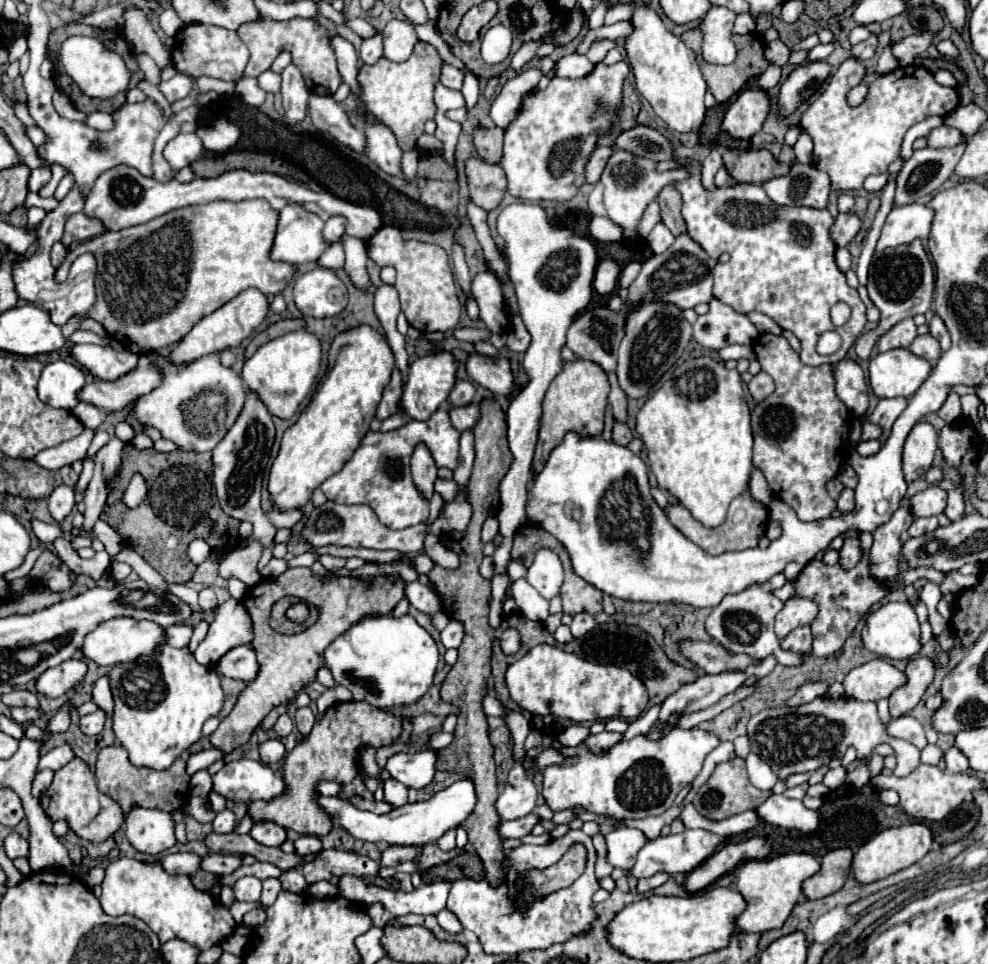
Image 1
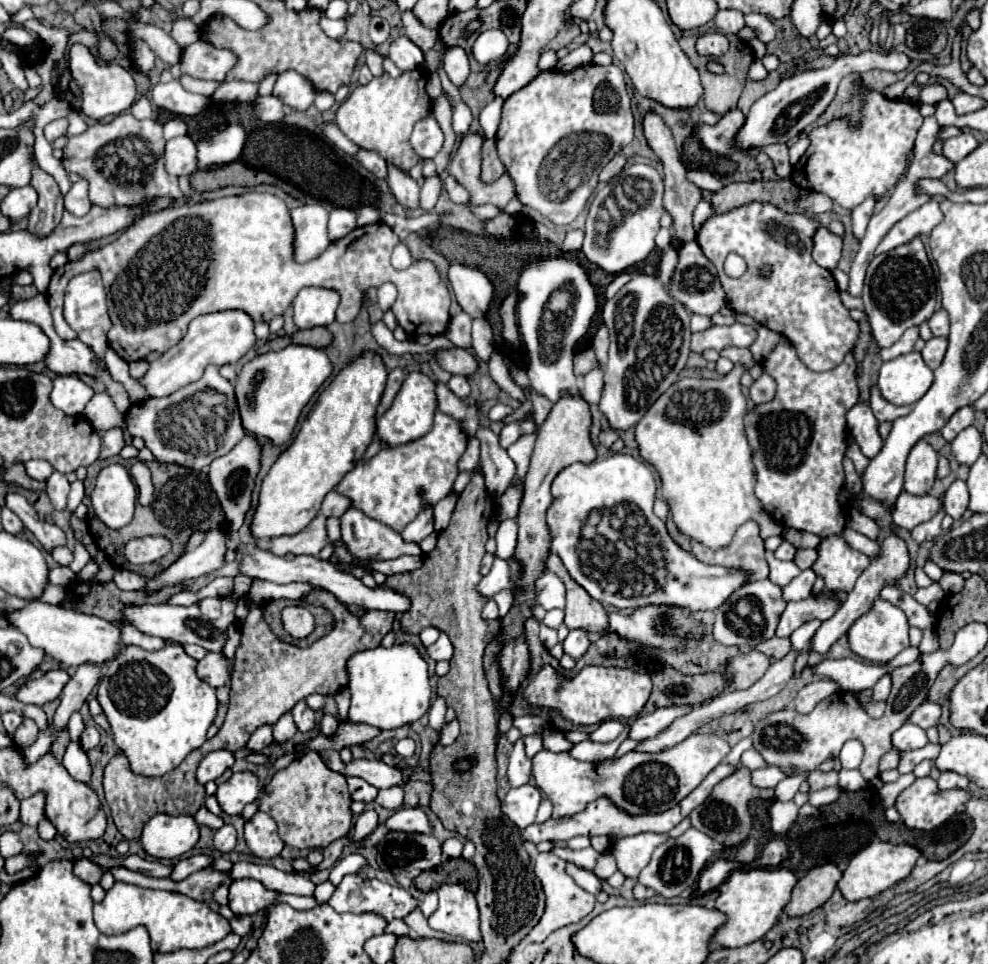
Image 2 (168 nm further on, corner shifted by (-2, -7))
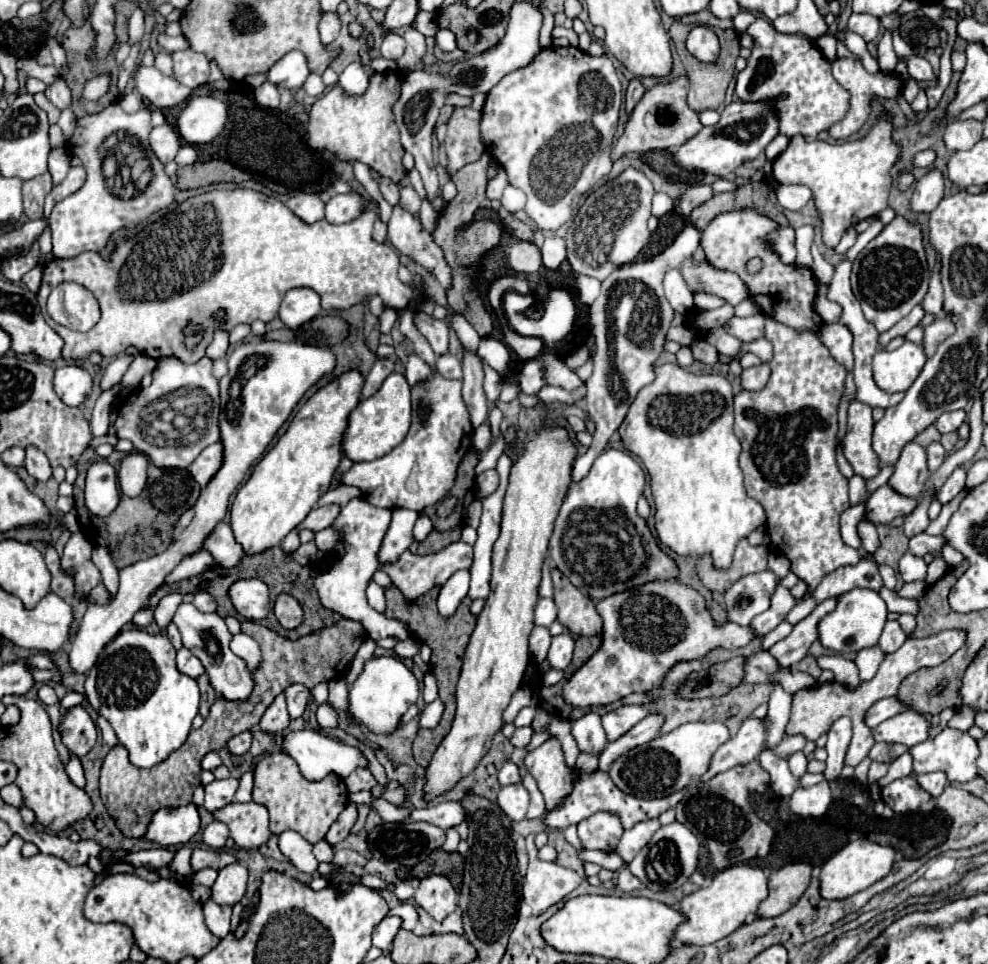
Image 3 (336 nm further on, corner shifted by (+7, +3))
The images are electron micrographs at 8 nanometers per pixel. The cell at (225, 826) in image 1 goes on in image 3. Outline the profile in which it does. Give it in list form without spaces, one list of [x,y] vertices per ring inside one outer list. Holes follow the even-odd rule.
[[[213,820],[213,822],[203,830],[203,842],[205,842],[209,848],[223,848],[225,842],[227,842],[227,836],[229,836],[229,828],[227,828],[223,822],[217,822],[217,820]]]

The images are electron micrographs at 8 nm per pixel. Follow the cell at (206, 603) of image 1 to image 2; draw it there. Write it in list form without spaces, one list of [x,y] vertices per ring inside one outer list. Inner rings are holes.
[[[204,598],[198,602],[198,606],[206,618],[220,618],[220,598]]]

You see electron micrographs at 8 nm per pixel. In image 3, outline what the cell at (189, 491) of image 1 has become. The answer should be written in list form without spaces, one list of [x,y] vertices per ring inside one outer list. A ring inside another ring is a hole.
[[[87,448],[75,464],[77,470],[79,470],[79,476],[73,484],[75,486],[73,496],[81,504],[79,506],[81,510],[77,508],[77,514],[79,514],[83,534],[95,546],[103,546],[111,554],[117,568],[129,566],[137,560],[143,560],[143,558],[149,558],[149,556],[155,556],[155,554],[163,552],[173,542],[175,522],[179,520],[179,516],[185,510],[193,508],[193,504],[197,502],[197,498],[201,494],[201,486],[193,478],[189,478],[189,474],[185,476],[185,472],[163,470],[163,468],[155,468],[153,464],[149,464],[149,480],[147,480],[147,488],[143,490],[143,494],[137,496],[137,498],[123,496],[117,510],[109,518],[95,518],[95,516],[91,516],[83,510],[85,506],[83,506],[83,500],[79,498],[79,490],[81,490],[81,484],[85,480],[85,472],[95,462],[95,458],[99,458],[95,448]],[[157,530],[159,530],[159,536],[155,536]]]

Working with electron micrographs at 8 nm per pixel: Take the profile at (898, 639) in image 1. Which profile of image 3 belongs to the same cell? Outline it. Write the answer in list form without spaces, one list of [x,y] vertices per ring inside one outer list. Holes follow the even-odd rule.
[[[853,588],[851,592],[843,594],[837,602],[837,608],[819,622],[819,640],[823,646],[837,650],[841,654],[859,652],[863,648],[875,648],[887,622],[887,614],[887,604],[875,590]]]

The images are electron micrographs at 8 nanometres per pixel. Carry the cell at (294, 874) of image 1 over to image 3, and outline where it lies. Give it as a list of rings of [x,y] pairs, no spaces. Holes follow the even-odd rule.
[[[239,862],[219,870],[219,876],[211,888],[213,900],[219,906],[235,906],[247,890],[247,868]]]

